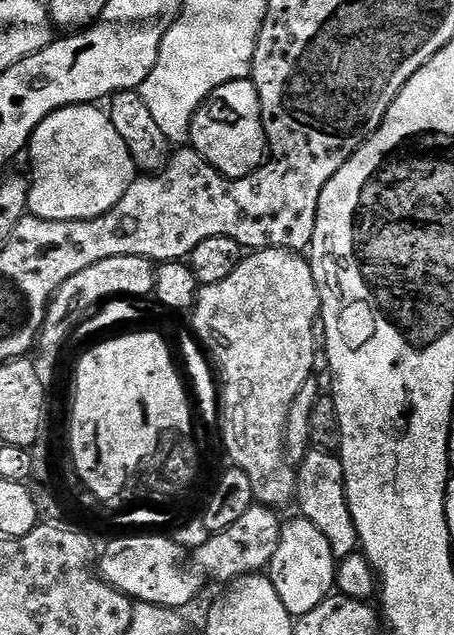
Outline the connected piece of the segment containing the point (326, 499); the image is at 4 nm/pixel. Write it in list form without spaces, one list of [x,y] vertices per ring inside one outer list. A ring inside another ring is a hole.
[[[312,448],[305,459],[297,467],[299,487],[297,505],[301,517],[313,523],[325,535],[336,559],[348,557],[360,548],[357,527],[353,523],[353,515],[349,511],[345,485],[343,462],[334,452],[326,449]]]

